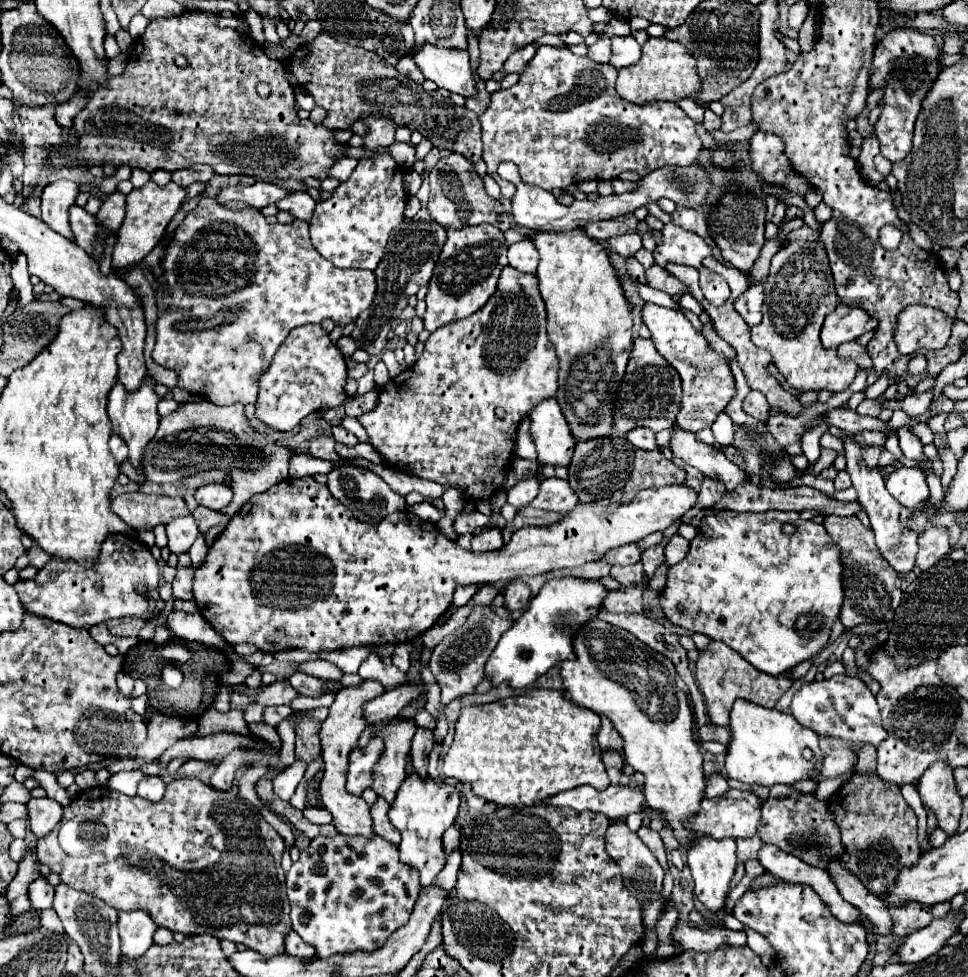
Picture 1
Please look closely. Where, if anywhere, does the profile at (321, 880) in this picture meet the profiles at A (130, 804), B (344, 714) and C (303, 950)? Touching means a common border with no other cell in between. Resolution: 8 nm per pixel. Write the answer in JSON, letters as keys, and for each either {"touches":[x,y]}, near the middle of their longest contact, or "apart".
{"A":{"touches":[288,900]},"B":{"touches":[354,835]},"C":{"touches":[304,941]}}

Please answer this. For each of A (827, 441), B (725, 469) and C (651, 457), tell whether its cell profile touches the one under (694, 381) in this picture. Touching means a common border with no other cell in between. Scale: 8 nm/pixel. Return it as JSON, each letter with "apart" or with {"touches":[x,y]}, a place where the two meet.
{"A":"apart","B":{"touches":[685,429]},"C":"apart"}

